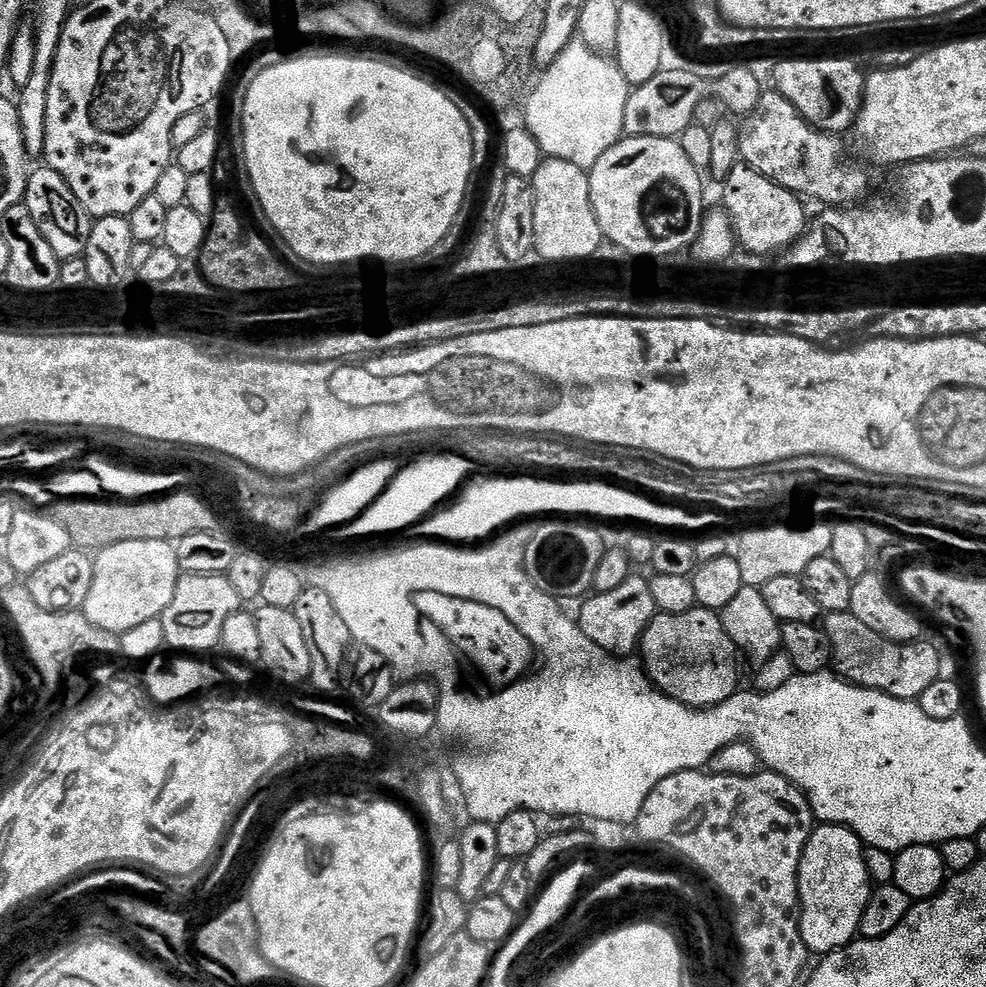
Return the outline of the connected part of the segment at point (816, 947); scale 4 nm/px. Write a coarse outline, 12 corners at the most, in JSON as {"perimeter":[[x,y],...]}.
{"perimeter":[[813,827],[802,854],[800,933],[809,953],[857,939],[874,887],[865,844]]}

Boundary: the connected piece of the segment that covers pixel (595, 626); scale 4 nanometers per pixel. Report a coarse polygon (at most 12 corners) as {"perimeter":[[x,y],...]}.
{"perimeter":[[648,580],[589,595],[578,623],[617,658],[639,649],[658,615]]}

